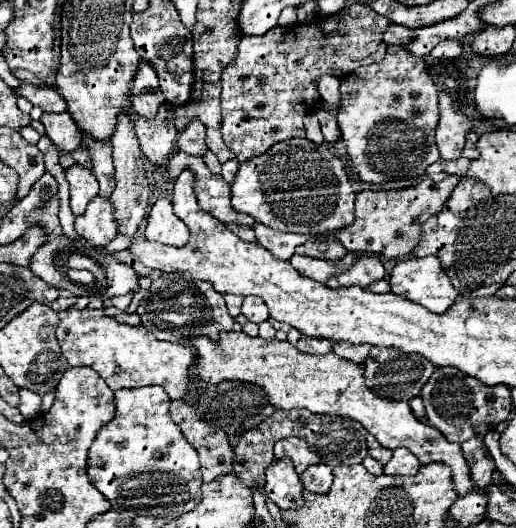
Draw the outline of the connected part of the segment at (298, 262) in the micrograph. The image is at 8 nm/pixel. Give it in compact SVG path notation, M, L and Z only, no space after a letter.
M347 252L339 260L315 260L315 258L309 258L309 256L293 254L293 258L289 262L303 276L313 278L319 284L327 284L331 278L337 278L339 274L343 274L345 270L349 270L355 264L357 258L359 258L357 252Z

